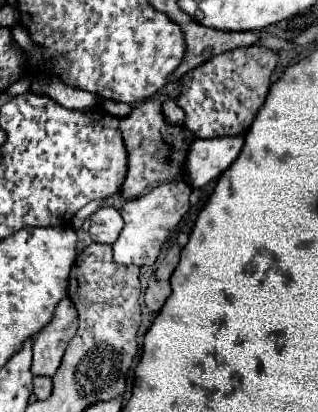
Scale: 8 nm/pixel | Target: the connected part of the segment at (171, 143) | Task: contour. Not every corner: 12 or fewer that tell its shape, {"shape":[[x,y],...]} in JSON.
{"shape":[[159,97],[119,119],[129,171],[123,201],[183,175],[197,139]]}

